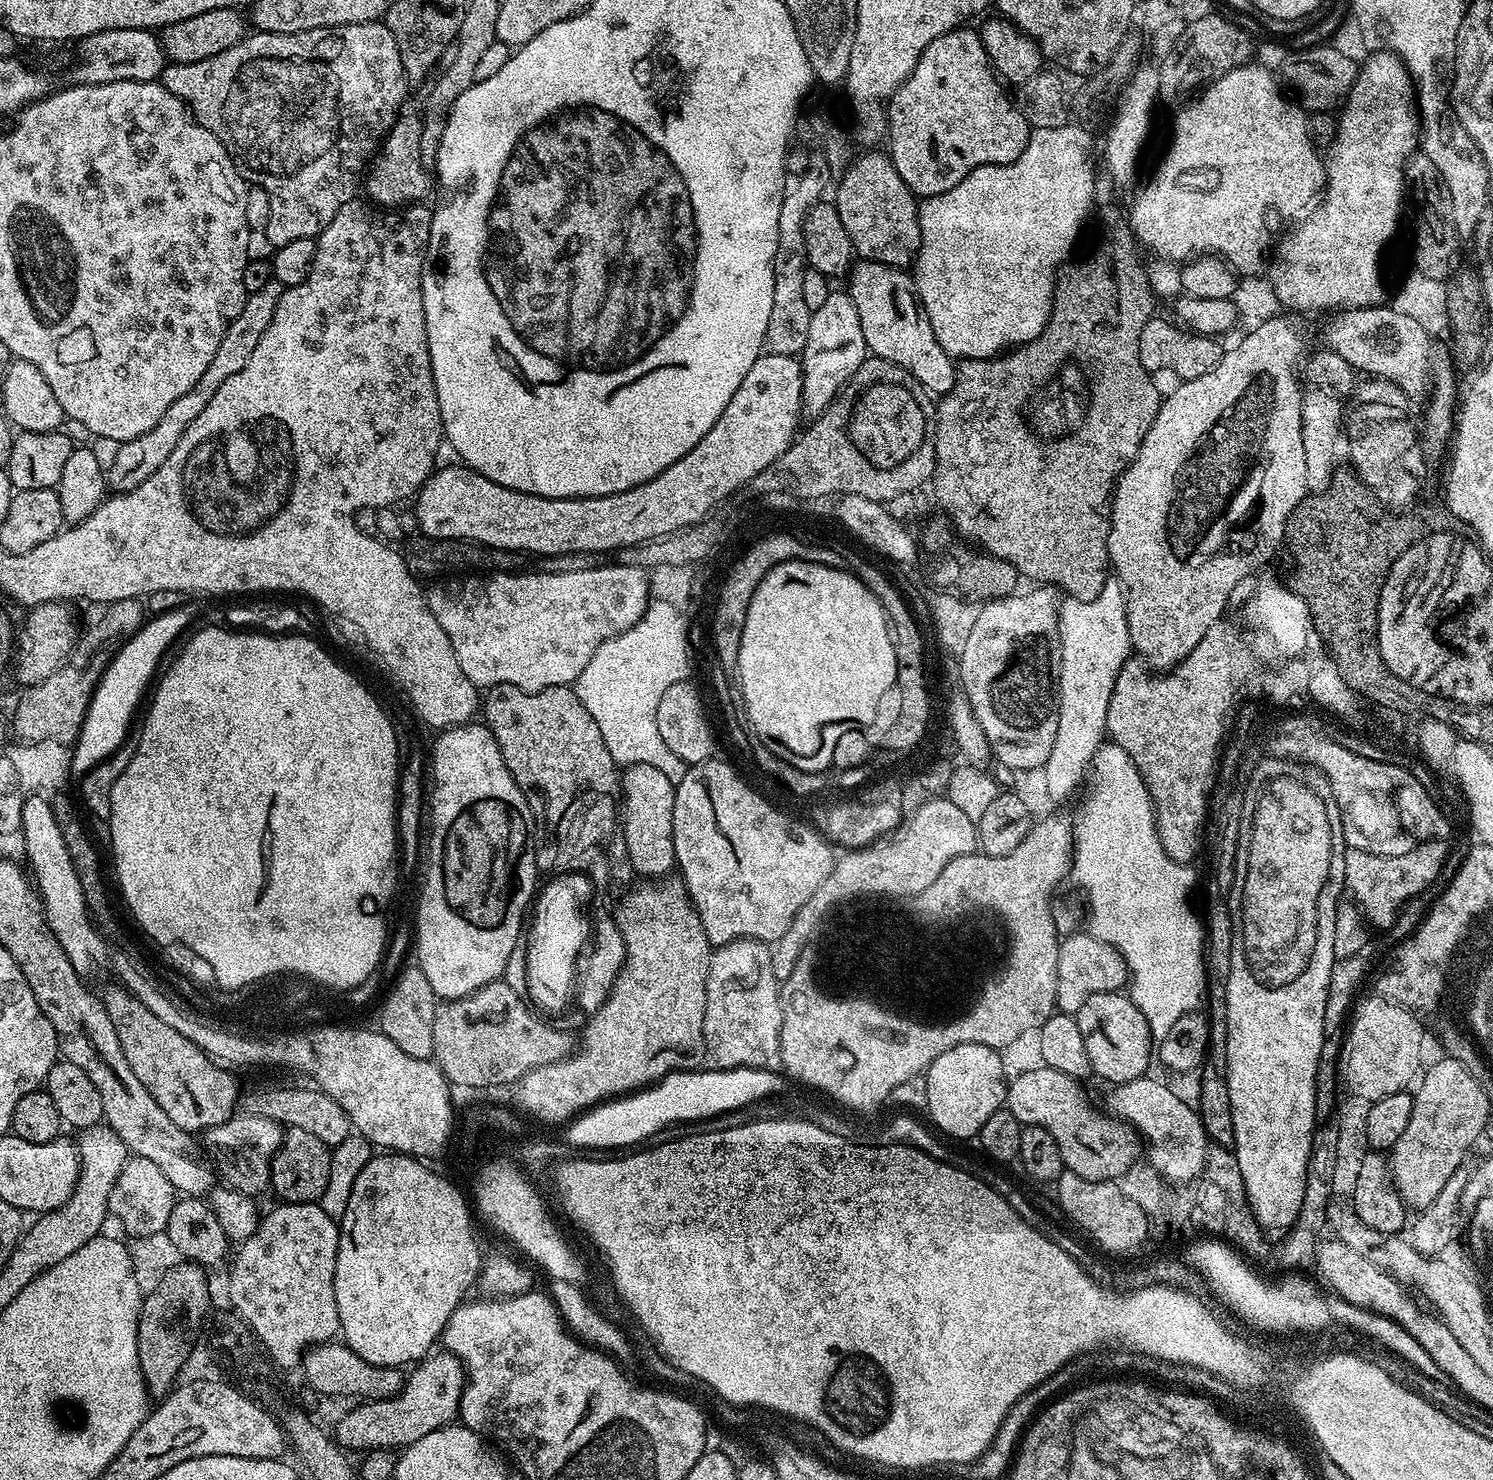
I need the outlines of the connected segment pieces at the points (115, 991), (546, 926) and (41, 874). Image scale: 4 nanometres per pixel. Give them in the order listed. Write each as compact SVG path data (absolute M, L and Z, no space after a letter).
M115 986L102 992L104 1009L106 1014L110 1014L110 1022L114 1022L114 1034L118 1034L118 1042L122 1042L122 1054L126 1054L126 1062L130 1062L130 1070L138 1074L138 1082L150 1090L154 1102L166 1110L166 1115L180 1129L193 1134L207 1132L225 1121L231 1119L238 1108L238 1101L241 1099L242 1091L236 1085L236 1080L231 1071L220 1068L207 1054L194 1042L182 1038L178 1030L170 1030L166 1022L158 1022L138 998L134 998L132 993L123 986Z
M577 871L557 873L547 880L550 881L545 886L543 883L537 893L532 912L534 918L532 920L531 917L524 944L527 950L527 997L537 1009L542 1008L548 1012L558 1012L564 1009L568 1002L571 1003L574 994L576 962L591 937L592 920L590 909L594 898L592 896L594 886L585 873Z
M29 795L24 801L24 852L32 863L30 872L38 889L43 919L58 938L62 950L68 952L76 973L88 978L91 972L99 970L103 960L105 963L106 945L92 936L92 928L88 928L88 920L84 920L88 912L84 904L80 904L78 874L74 862L70 862L66 842L62 842L62 830L58 830L52 805L43 795Z

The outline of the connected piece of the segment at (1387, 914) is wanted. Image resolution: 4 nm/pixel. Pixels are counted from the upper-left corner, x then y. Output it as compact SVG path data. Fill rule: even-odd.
M1428 840L1425 844L1414 846L1414 850L1406 850L1406 854L1397 856L1379 856L1348 848L1344 854L1343 872L1343 880L1348 880L1348 884L1343 884L1340 896L1350 900L1350 892L1356 890L1356 902L1362 904L1364 912L1368 912L1368 920L1388 924L1392 914L1402 910L1408 900L1422 893L1443 870L1444 859L1448 856L1446 845L1444 840ZM1350 880L1352 884L1356 880L1356 888L1350 888Z

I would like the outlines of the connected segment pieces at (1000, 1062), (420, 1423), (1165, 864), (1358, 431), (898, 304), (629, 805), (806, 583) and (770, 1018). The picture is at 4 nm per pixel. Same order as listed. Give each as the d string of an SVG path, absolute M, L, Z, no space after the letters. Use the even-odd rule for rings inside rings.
M967 1044L966 1046L954 1046L954 1050L946 1050L946 1054L934 1058L927 1072L923 1073L926 1080L927 1114L932 1115L932 1120L948 1136L956 1140L968 1140L975 1137L982 1130L986 1118L994 1114L999 1108L1005 1107L1008 1094L1009 1081L1004 1080L1004 1060L997 1049L990 1046L978 1046Z
M443 1350L429 1354L407 1373L402 1390L397 1396L360 1402L357 1403L360 1404L357 1408L350 1409L337 1422L335 1439L348 1450L403 1450L409 1444L418 1442L418 1438L426 1438L426 1434L446 1428L457 1419L465 1379L464 1365L457 1356Z
M1105 742L1101 744L1100 749L1094 754L1090 765L1090 780L1092 776L1092 785L1088 788L1088 793L1084 796L1084 801L1076 808L1076 816L1072 820L1072 866L1070 869L1070 880L1073 880L1078 887L1084 888L1084 900L1088 903L1088 925L1086 931L1089 936L1098 938L1106 942L1112 948L1119 952L1122 959L1128 964L1130 973L1130 983L1127 985L1127 995L1132 997L1134 1006L1142 1010L1142 1018L1146 1018L1148 1028L1152 1031L1153 1037L1159 1038L1170 1034L1170 1028L1178 1018L1182 1018L1188 1012L1195 1012L1201 1007L1202 997L1206 992L1206 928L1198 917L1192 913L1192 908L1188 905L1188 887L1192 884L1192 872L1188 869L1187 863L1179 860L1171 860L1158 838L1156 829L1156 813L1152 810L1152 799L1148 793L1146 782L1142 774L1134 766L1134 762L1122 750L1122 746Z
M1364 378L1357 383L1354 389L1354 401L1352 412L1356 416L1347 417L1346 424L1352 429L1347 429L1346 436L1356 443L1357 452L1353 454L1351 463L1354 471L1362 483L1367 484L1373 490L1380 490L1389 483L1393 475L1392 467L1396 459L1411 446L1417 443L1418 432L1408 428L1408 404L1410 397L1394 382L1389 380L1378 380L1375 378Z
M861 259L853 263L846 283L848 297L858 310L862 338L866 338L869 353L914 374L929 393L949 392L956 381L956 364L934 338L934 330L920 305L920 295L916 293L915 279L905 269Z
M629 764L622 772L622 831L628 863L640 878L664 878L676 868L674 854L674 794L676 786L654 766Z
M791 560L774 566L762 578L758 590L754 592L754 598L750 600L750 610L746 612L746 626L742 626L742 650L738 650L738 692L748 692L744 700L748 708L748 720L750 728L757 732L758 738L766 745L778 759L785 760L791 767L798 770L812 772L812 764L816 760L824 760L827 769L833 764L829 762L828 756L812 756L812 752L832 752L832 720L868 720L873 710L881 707L881 701L893 691L896 683L895 650L892 645L892 630L889 627L888 615L879 604L878 598L868 589L861 580L851 571L844 568L831 568L815 564L809 560Z
M742 939L719 945L713 951L706 974L706 1018L702 1022L704 1050L717 1069L763 1068L777 1059L780 1051L780 1031L784 1008L780 1004L781 985L770 966L771 947L762 940Z

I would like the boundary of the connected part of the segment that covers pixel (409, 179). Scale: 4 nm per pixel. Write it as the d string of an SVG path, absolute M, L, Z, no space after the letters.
M419 115L396 117L394 126L385 135L366 172L367 199L385 210L399 210L409 204L418 204L428 192L430 172L421 159L422 120Z

